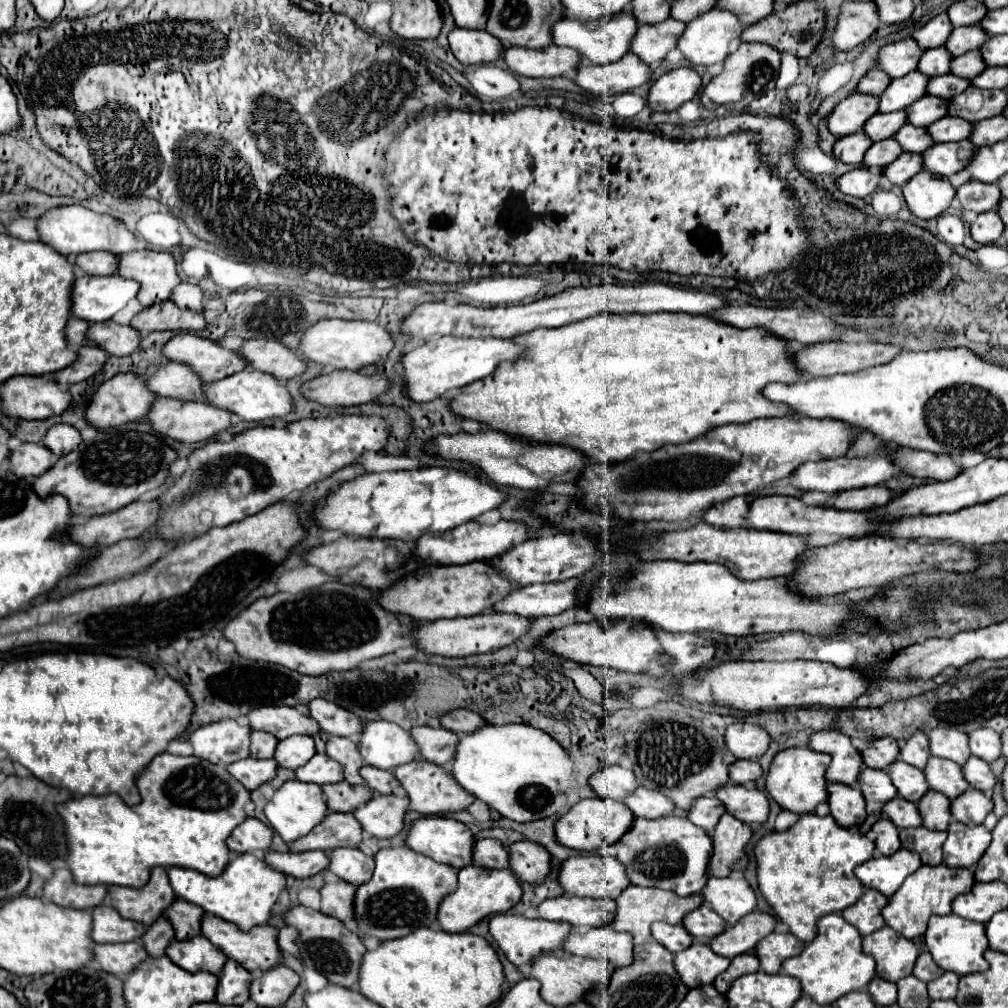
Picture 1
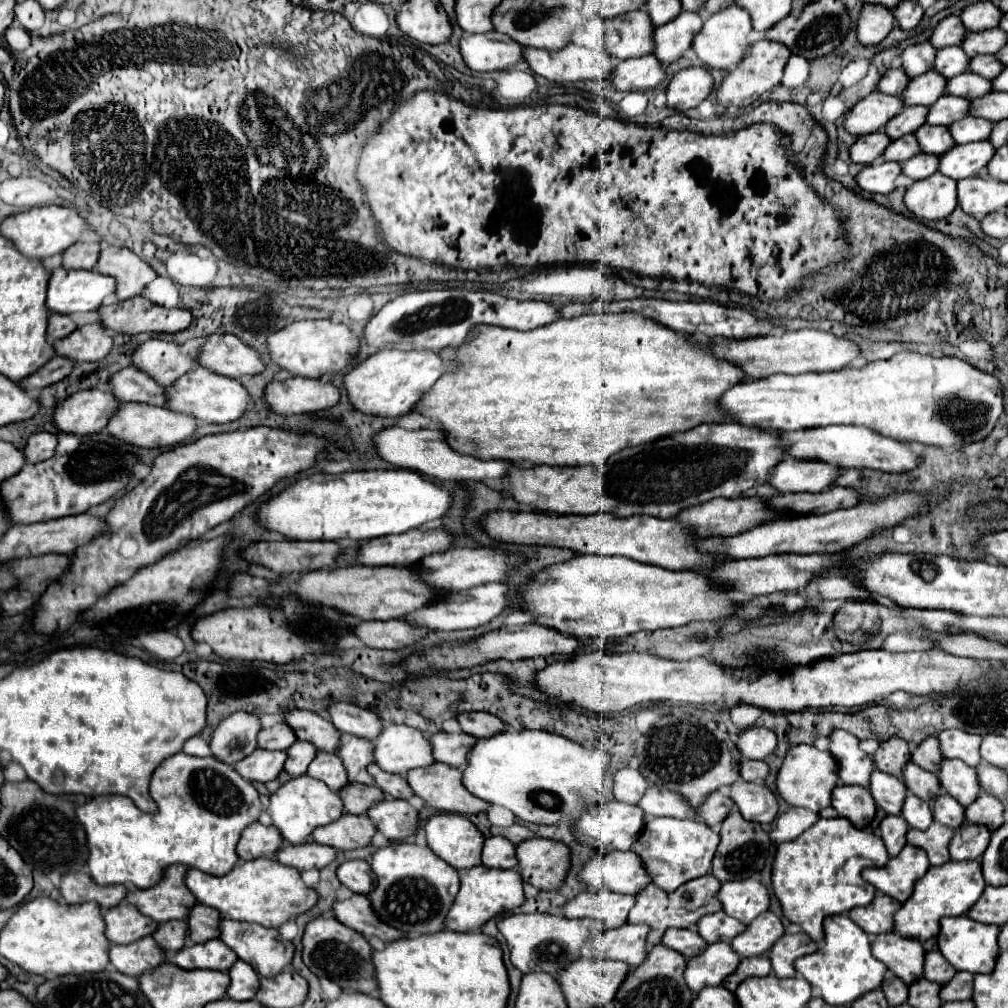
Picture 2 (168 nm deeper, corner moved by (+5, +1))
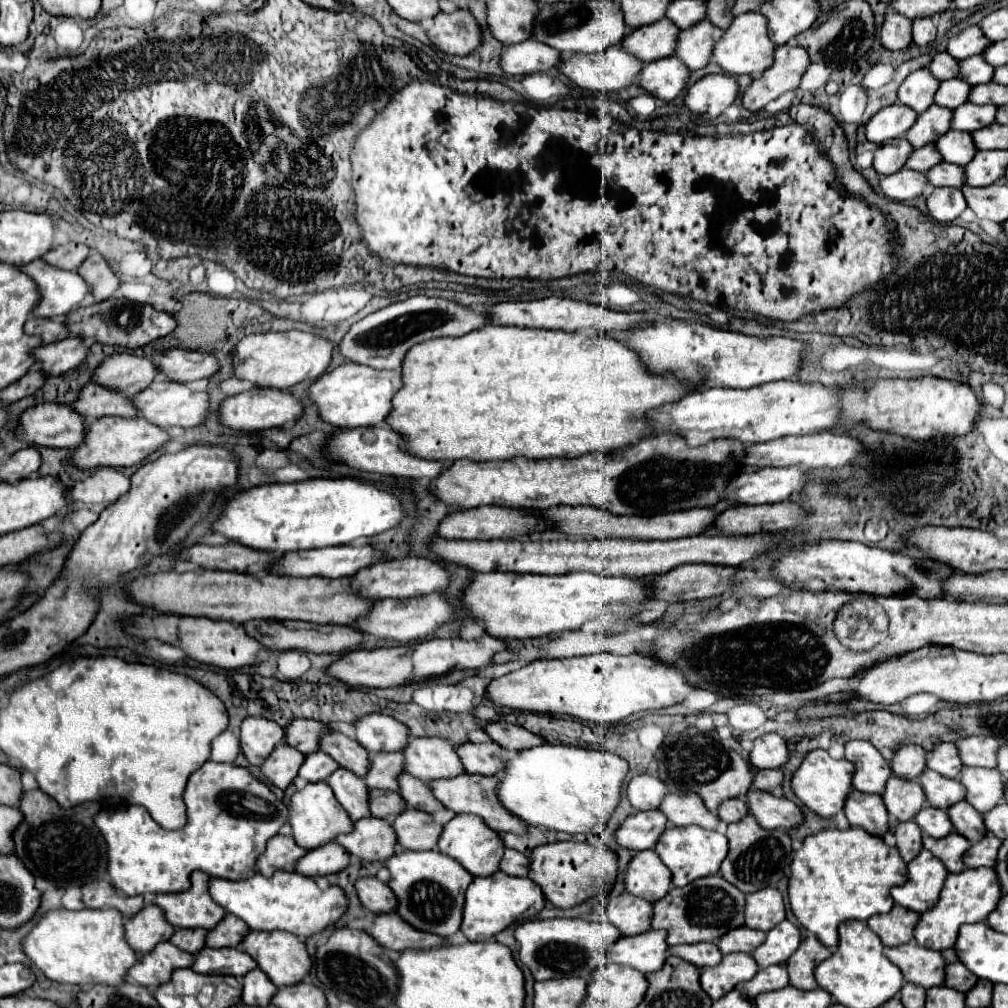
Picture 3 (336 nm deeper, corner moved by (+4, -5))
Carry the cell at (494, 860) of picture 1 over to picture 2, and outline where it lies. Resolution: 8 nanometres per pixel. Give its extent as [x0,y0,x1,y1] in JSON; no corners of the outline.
[481,836,517,868]

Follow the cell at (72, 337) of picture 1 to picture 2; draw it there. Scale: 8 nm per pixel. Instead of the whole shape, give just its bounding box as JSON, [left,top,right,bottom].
[47,314,77,340]

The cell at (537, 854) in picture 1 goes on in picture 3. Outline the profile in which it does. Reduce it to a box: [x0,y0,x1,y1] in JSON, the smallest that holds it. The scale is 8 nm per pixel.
[528,842,618,908]

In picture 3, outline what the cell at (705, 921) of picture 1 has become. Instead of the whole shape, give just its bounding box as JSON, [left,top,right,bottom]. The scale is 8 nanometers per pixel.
[716,926,766,954]

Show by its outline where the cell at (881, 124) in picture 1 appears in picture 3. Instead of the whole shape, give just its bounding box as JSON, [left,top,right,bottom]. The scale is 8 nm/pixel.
[906,104,952,148]

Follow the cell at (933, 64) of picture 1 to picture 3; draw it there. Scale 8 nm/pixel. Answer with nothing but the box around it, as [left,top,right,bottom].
[960,56,994,86]

